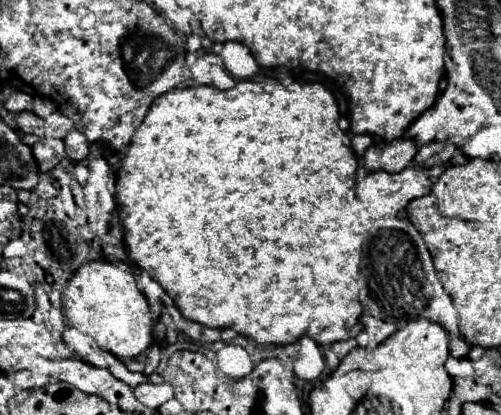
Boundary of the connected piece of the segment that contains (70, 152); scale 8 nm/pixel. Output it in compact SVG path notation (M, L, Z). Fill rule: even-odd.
M77 129L69 131L69 135L65 137L65 145L67 145L67 157L69 159L73 159L75 163L87 161L87 157L89 157L89 141L81 131L77 131Z

